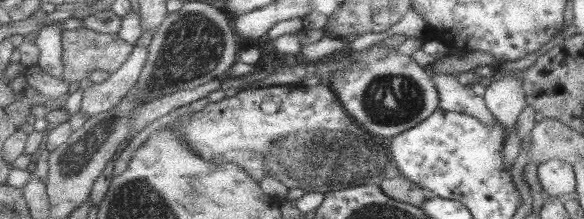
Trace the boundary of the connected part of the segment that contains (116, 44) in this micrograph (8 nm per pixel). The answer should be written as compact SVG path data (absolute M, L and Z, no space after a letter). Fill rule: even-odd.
M79 27L77 29L66 30L64 37L64 79L71 83L79 83L79 81L92 78L92 74L96 71L108 71L114 74L120 71L130 60L130 56L136 50L136 45L130 44L126 40L122 40L117 34L108 34L92 30L88 27Z

